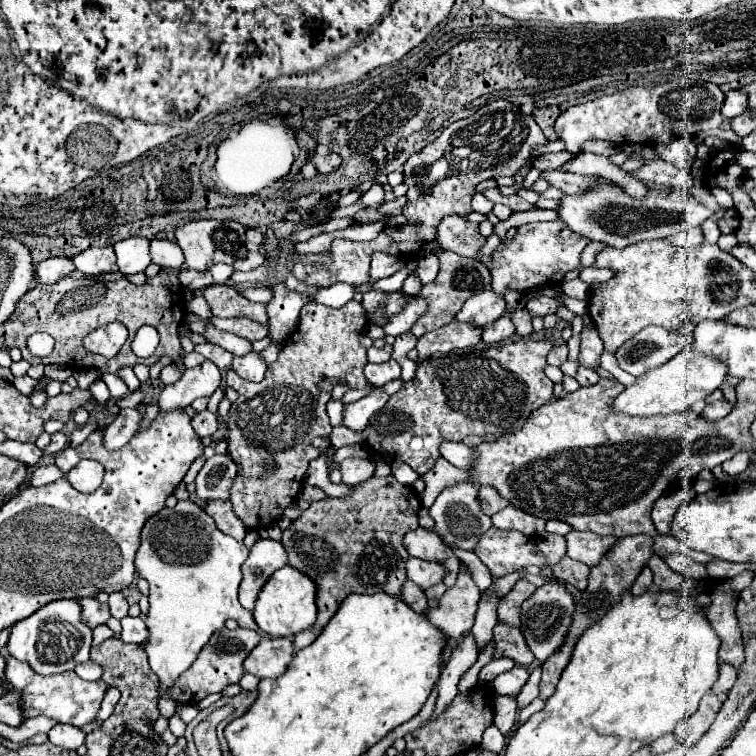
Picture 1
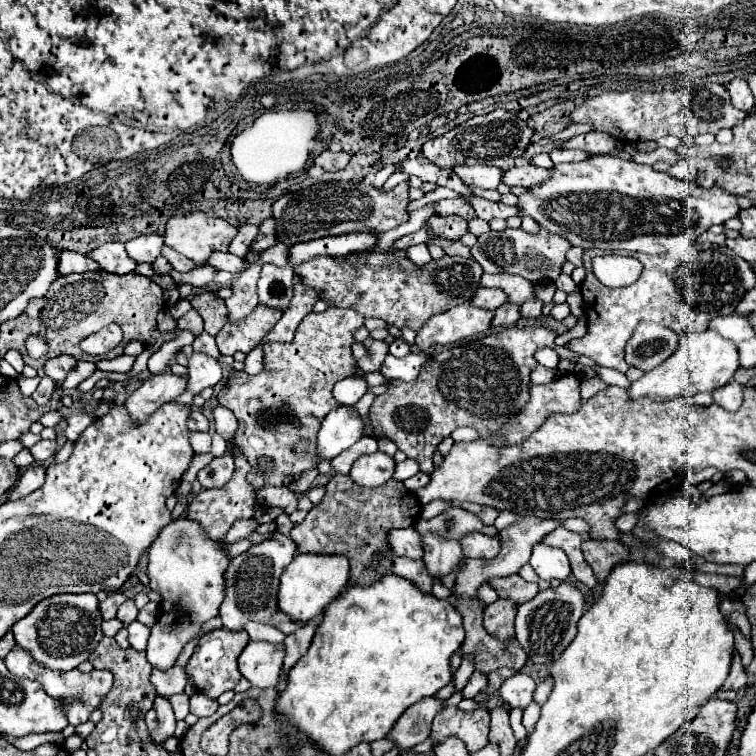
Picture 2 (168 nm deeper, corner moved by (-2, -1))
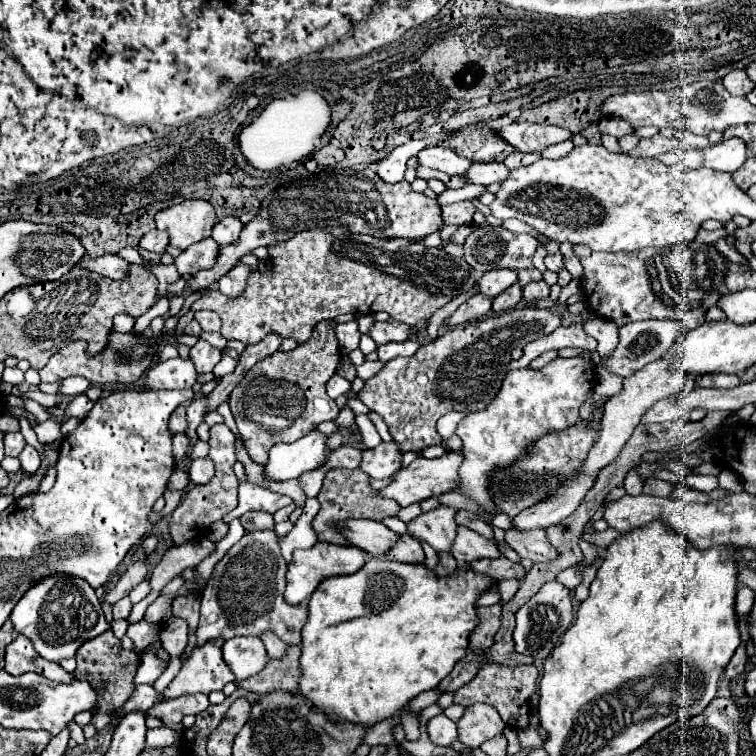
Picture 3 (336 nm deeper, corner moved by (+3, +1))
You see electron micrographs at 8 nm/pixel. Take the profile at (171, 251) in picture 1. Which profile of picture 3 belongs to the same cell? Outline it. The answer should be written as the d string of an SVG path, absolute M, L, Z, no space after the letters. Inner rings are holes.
M207 237L207 239L201 239L199 243L191 245L189 249L185 249L175 259L175 265L181 275L193 275L201 269L209 269L209 265L213 265L215 257L217 257L217 243L211 237Z

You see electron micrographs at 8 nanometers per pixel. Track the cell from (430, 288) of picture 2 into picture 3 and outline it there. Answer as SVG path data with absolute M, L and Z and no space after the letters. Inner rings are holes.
M315 227L295 233L291 239L273 243L269 249L269 273L257 273L247 279L247 287L237 297L223 295L217 287L209 287L193 303L193 311L213 309L221 315L223 327L221 335L231 341L237 339L245 345L259 343L269 333L277 333L281 339L295 339L297 345L305 343L313 327L319 321L333 319L340 314L374 314L387 311L393 319L407 325L415 325L423 319L429 319L439 307L449 303L455 295L471 291L475 285L475 271L457 257L447 255L443 249L429 249L421 241L405 239L375 239L369 235L351 233L347 227Z

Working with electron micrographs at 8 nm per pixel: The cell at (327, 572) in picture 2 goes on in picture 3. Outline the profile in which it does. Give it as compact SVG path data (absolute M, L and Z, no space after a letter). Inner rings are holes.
M315 543L307 551L293 551L293 561L287 569L287 589L285 589L285 601L291 605L299 605L311 597L311 593L317 589L317 585L333 575L351 575L357 573L367 561L367 553L353 545L335 545L335 543Z

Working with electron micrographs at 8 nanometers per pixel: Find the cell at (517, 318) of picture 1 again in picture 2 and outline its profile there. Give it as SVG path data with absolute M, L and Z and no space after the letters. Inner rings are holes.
M530 299L530 301L526 301L522 307L520 307L520 315L524 317L524 319L538 319L540 315L542 315L542 303L538 301L538 299Z

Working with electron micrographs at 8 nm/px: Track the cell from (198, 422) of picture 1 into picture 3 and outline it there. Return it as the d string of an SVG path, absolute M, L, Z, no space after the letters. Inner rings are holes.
M179 405L173 411L171 419L169 419L169 431L171 433L183 433L185 431L185 425L187 425L187 421L185 421L185 405Z

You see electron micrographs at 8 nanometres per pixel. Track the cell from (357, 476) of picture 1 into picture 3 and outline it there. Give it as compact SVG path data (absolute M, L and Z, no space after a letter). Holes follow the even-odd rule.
M395 441L381 443L375 449L363 451L361 469L373 479L387 479L397 469L401 469L401 457L403 457L403 451Z

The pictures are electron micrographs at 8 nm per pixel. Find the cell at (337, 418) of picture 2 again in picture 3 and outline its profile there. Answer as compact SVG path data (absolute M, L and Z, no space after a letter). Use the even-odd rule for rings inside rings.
M311 431L295 443L277 443L263 465L267 481L297 479L301 473L317 469L325 461L325 435Z

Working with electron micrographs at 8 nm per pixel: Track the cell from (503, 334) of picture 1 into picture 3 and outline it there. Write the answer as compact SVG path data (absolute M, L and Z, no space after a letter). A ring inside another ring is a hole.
M513 283L509 289L505 289L501 295L497 295L493 299L493 311L501 313L501 311L507 311L507 309L513 309L523 297L523 289L519 283Z

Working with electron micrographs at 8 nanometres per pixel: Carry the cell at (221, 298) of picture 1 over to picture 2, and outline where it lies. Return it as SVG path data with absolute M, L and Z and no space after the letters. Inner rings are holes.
M204 289L204 291L198 293L196 297L190 297L190 301L192 301L194 309L202 315L206 333L216 335L216 333L224 327L224 323L226 323L226 319L228 319L228 311L226 311L224 299L220 299L214 291Z

